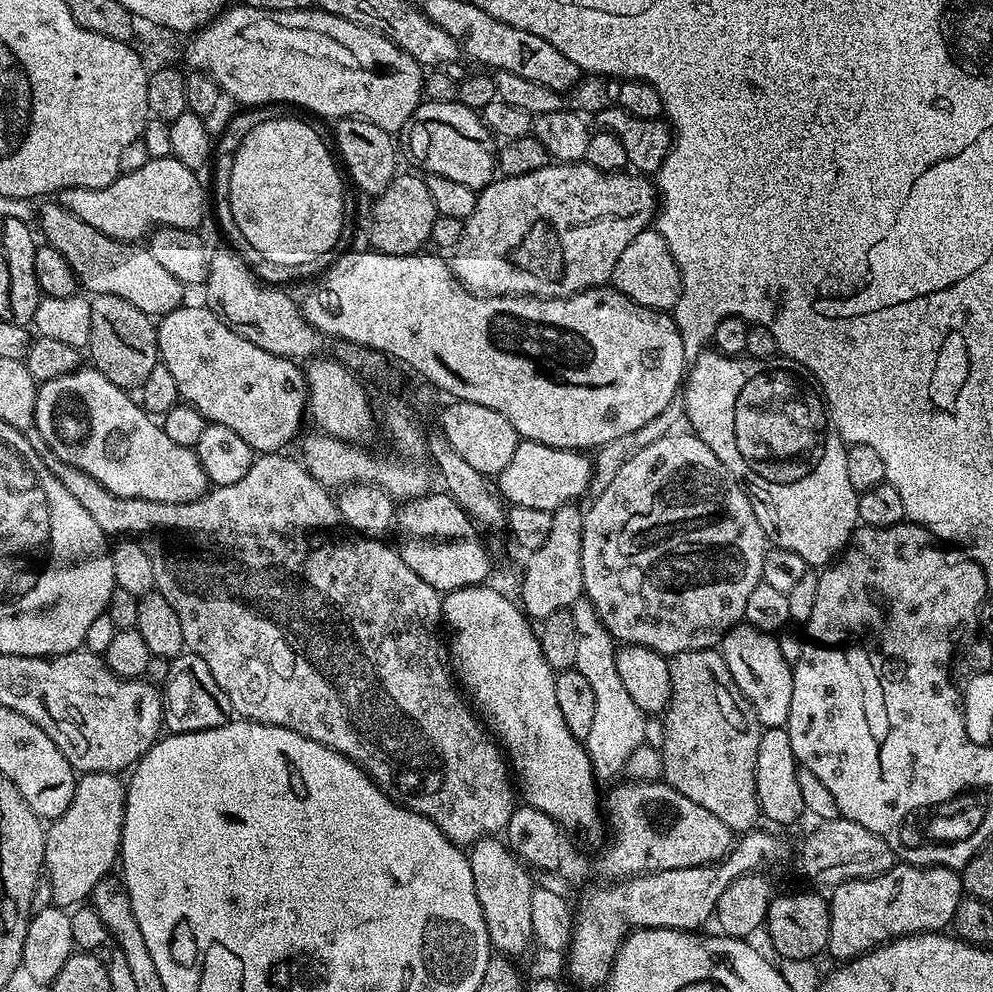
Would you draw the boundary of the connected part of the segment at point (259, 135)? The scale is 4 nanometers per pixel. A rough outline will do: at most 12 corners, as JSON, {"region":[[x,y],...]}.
{"region":[[288,114],[232,158],[228,209],[265,262],[344,232],[333,149]]}

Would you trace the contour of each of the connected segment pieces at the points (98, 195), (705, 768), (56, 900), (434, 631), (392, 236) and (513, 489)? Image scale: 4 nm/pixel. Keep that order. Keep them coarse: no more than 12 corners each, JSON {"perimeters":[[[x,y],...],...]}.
{"perimeters":[[[173,155],[58,203],[110,238],[193,230],[204,192]],[[716,648],[668,665],[663,783],[761,819],[762,731]],[[86,772],[44,833],[55,907],[117,867],[126,784]],[[265,452],[198,502],[51,470],[139,539],[237,717],[454,844],[514,780],[441,593]],[[397,174],[371,201],[368,240],[391,256],[431,241],[423,175]],[[521,439],[498,477],[509,505],[555,512],[588,492],[583,451]]]}

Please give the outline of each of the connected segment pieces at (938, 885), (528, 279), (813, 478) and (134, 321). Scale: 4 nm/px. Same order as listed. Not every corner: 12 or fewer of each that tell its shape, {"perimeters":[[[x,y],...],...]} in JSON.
{"perimeters":[[[898,862],[831,889],[827,955],[944,932],[957,869]],[[549,162],[479,189],[450,256],[478,296],[607,285],[647,175]],[[705,350],[691,431],[765,537],[827,566],[860,524],[811,372]],[[93,295],[91,367],[139,390],[160,360],[156,324]]]}

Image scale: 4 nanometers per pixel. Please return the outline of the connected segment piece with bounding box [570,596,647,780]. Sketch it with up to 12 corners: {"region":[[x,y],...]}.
{"region":[[587,597],[572,605],[576,669],[597,708],[584,741],[597,779],[645,743],[646,714]]}

